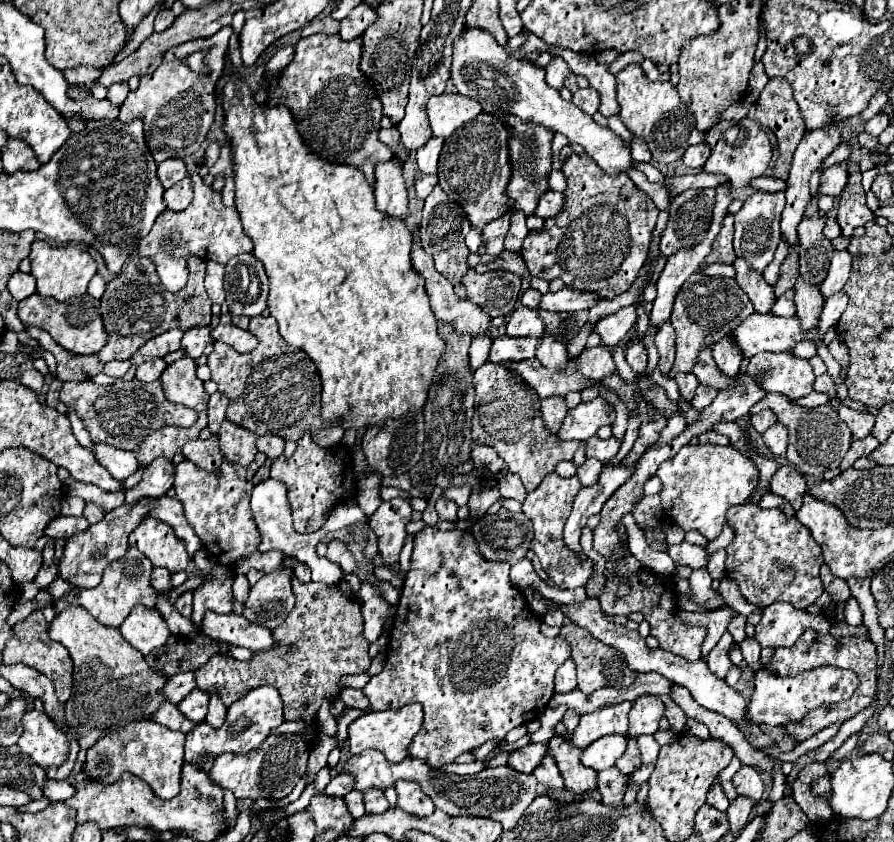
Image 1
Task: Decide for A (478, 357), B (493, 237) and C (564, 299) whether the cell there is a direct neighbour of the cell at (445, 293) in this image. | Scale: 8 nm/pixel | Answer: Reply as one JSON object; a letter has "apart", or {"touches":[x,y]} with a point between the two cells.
{"A":{"touches":[482,335]},"B":"apart","C":"apart"}

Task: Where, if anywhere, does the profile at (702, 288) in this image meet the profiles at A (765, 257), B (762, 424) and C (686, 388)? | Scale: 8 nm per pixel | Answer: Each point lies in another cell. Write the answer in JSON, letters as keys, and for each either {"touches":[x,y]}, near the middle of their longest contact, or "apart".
{"A":"apart","B":"apart","C":{"touches":[682,371]}}

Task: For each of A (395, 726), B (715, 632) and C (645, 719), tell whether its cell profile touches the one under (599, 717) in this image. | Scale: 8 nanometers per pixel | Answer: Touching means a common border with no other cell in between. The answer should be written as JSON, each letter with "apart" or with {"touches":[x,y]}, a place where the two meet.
{"A":"apart","B":"apart","C":{"touches":[627,719]}}

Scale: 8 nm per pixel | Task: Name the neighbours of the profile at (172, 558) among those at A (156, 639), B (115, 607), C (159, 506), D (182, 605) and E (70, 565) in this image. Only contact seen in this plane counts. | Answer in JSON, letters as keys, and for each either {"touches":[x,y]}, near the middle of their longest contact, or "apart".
{"A":"apart","B":{"touches":[143,553]},"C":{"touches":[174,532]},"D":"apart","E":{"touches":[133,529]}}

